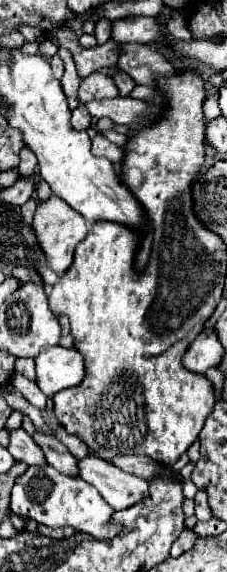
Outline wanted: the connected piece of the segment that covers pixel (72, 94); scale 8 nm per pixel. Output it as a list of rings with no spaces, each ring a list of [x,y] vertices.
[[[59,47],[57,54],[61,57],[65,66],[65,74],[61,78],[61,86],[63,86],[63,92],[69,100],[69,108],[77,108],[79,106],[79,98],[77,98],[77,88],[81,84],[81,76],[77,74],[75,64],[68,50]]]

